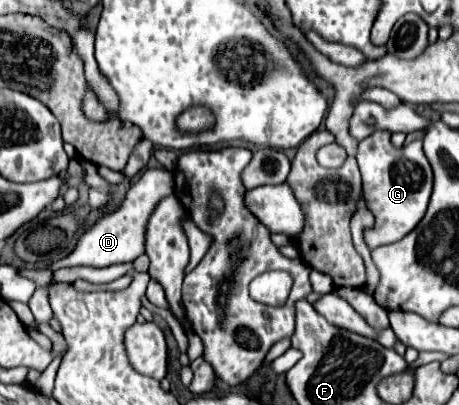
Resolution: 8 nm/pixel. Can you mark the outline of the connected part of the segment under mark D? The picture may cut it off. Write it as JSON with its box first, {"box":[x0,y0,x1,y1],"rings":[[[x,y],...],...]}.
{"box":[51,168,175,270],"rings":[[[165,168],[147,170],[141,176],[141,180],[135,182],[131,186],[131,190],[127,192],[123,206],[117,212],[97,220],[79,238],[75,252],[71,252],[71,256],[67,256],[67,260],[59,260],[59,264],[51,264],[51,270],[59,270],[65,266],[97,266],[97,268],[103,268],[103,266],[111,266],[111,264],[133,262],[135,258],[145,254],[145,230],[147,230],[149,216],[157,208],[159,200],[173,194],[173,188],[175,188],[173,186],[173,174],[169,170],[165,170]]]}

